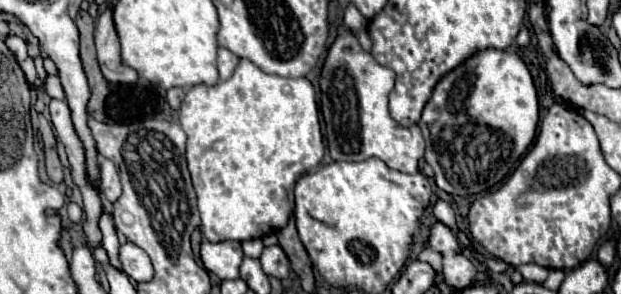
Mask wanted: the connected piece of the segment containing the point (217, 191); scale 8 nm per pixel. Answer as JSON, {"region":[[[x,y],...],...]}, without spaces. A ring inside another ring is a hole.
{"region":[[[242,59],[230,79],[216,85],[194,85],[186,91],[180,109],[180,127],[188,135],[186,161],[198,195],[202,217],[200,231],[210,243],[262,239],[286,227],[290,217],[288,191],[304,173],[314,171],[324,157],[318,121],[316,93],[308,79],[286,79],[268,75],[254,63]]]}

